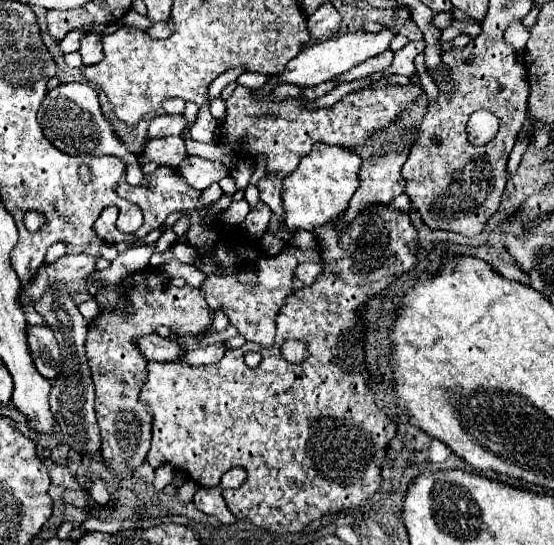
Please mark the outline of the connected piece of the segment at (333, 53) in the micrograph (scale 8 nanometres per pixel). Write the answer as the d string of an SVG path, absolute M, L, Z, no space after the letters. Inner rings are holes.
M383 28L379 34L369 34L369 32L357 32L357 34L343 34L339 38L329 38L321 44L313 44L313 46L305 46L297 58L289 60L285 70L281 74L275 74L275 78L279 80L279 84L297 84L301 88L305 86L315 86L321 82L327 82L343 72L347 72L349 68L353 68L355 64L377 56L379 52L389 48L391 38L397 34L397 30L391 28Z

